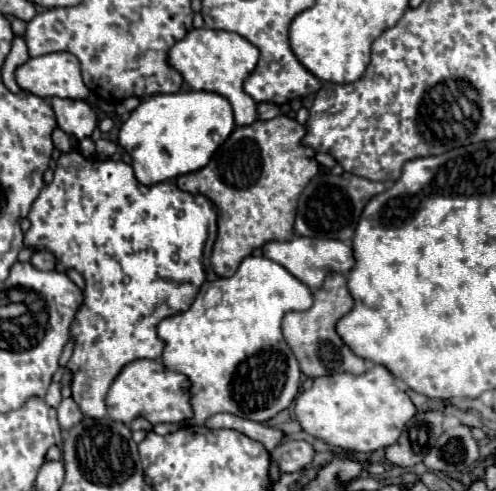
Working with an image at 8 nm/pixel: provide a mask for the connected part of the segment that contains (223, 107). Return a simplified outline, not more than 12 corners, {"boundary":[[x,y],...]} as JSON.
{"boundary":[[219,93],[153,95],[119,131],[139,183],[199,171],[235,131]]}

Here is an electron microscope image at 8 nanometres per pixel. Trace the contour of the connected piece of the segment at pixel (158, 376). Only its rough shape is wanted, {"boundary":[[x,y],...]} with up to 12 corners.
{"boundary":[[159,361],[125,365],[107,413],[127,425],[193,417],[189,379]]}

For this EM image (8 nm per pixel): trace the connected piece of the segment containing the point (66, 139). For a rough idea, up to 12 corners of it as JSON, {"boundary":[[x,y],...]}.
{"boundary":[[61,129],[53,131],[53,143],[61,153],[73,151],[73,139]]}

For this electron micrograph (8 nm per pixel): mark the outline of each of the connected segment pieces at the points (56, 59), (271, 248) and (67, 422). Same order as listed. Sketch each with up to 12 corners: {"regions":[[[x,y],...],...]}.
{"regions":[[[71,53],[33,57],[15,71],[37,97],[87,99]],[[339,239],[271,241],[263,255],[309,289],[349,273],[353,251]],[[65,397],[57,407],[63,431],[83,419],[73,397]]]}

